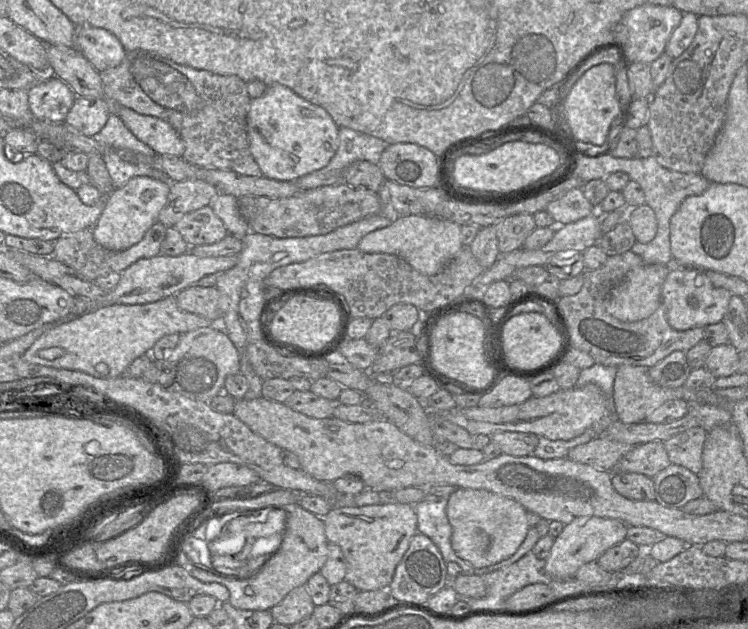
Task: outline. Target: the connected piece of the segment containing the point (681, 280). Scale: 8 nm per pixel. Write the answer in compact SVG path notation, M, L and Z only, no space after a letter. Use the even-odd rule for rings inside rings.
M672 263L663 283L661 304L665 308L669 325L679 331L716 324L723 320L732 294L720 287L715 287L704 271L685 268Z

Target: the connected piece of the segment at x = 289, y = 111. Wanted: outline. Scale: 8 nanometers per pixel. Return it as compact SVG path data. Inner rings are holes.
M277 83L267 86L261 97L251 99L247 115L251 154L263 176L279 181L295 181L325 167L338 149L338 128L324 108Z

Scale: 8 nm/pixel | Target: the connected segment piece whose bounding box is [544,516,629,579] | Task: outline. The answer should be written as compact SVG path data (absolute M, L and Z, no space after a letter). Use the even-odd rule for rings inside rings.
M581 516L575 518L555 538L544 566L545 572L555 579L573 578L584 564L596 561L606 550L626 539L628 525L611 518Z

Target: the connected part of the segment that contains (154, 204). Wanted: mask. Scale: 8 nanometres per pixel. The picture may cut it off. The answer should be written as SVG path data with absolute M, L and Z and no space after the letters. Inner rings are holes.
M137 176L130 179L121 188L113 189L106 197L105 208L93 226L93 237L102 247L122 251L138 243L158 221L158 215L166 204L170 192L170 183L148 176Z

